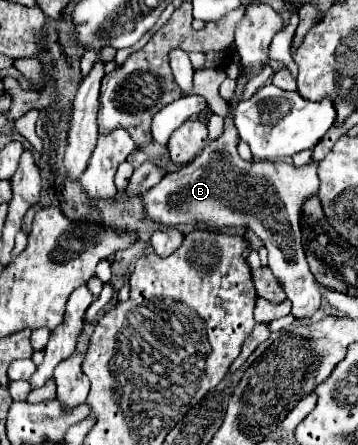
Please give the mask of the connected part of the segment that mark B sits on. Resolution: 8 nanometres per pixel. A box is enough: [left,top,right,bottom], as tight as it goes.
[144,115,322,319]

